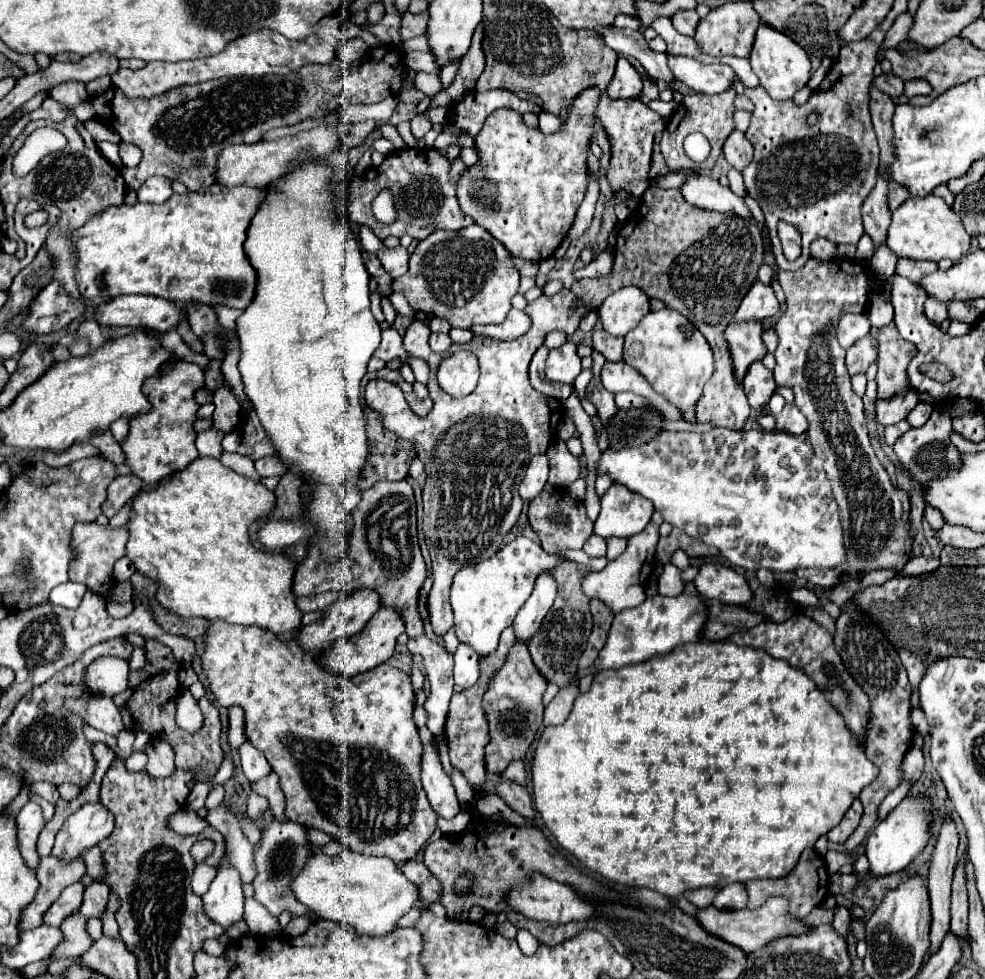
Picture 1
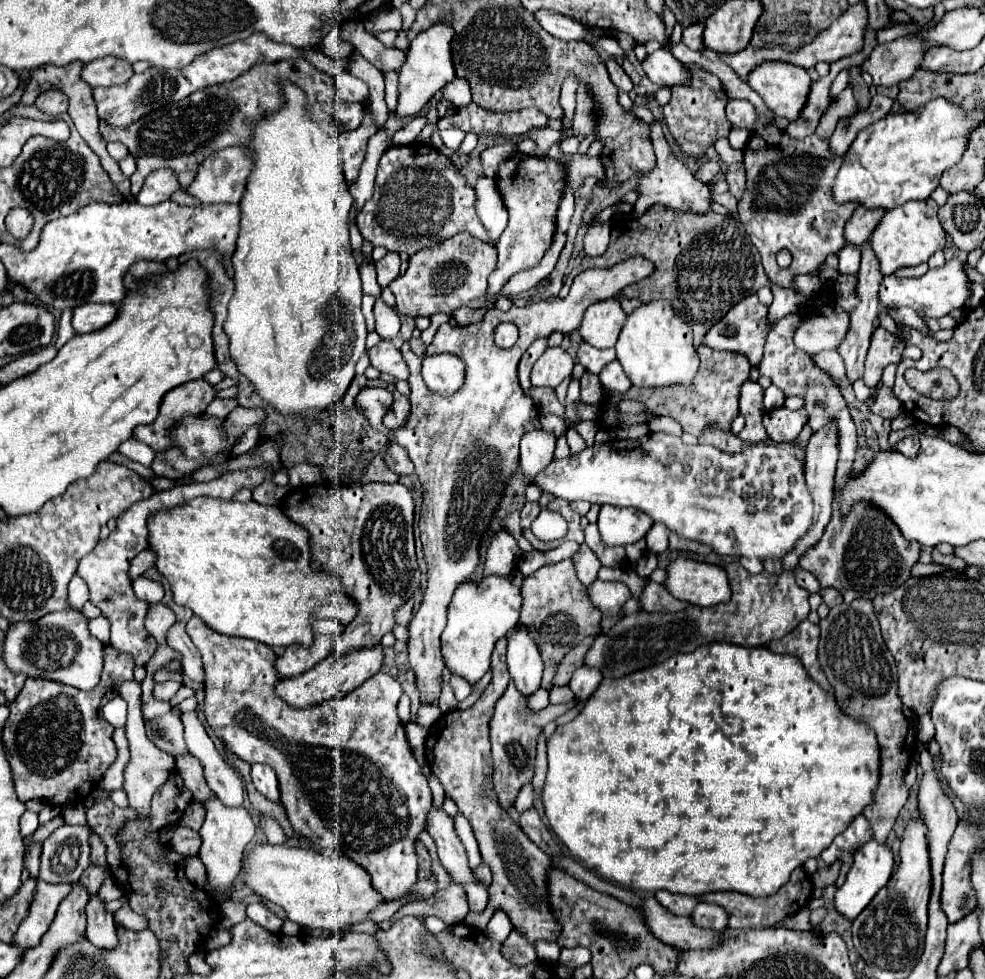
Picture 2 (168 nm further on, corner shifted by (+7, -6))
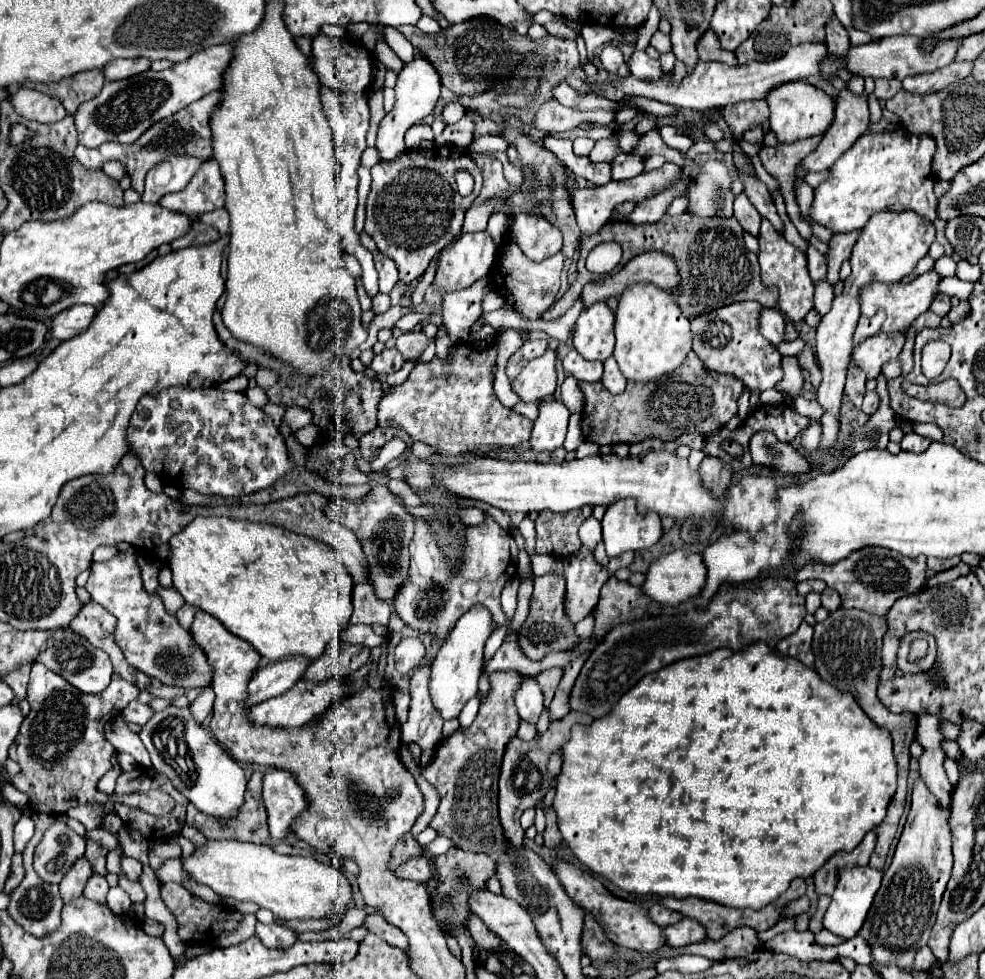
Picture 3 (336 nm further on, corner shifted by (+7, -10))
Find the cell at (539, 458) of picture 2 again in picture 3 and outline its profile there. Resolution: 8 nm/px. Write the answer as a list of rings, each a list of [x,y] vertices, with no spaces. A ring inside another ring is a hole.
[[[561,400],[541,402],[539,404],[539,418],[535,420],[533,434],[531,434],[531,450],[535,452],[553,452],[563,446],[565,432],[567,432],[569,410]]]

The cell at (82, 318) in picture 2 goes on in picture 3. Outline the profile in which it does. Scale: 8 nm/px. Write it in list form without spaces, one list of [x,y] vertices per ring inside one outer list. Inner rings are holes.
[[[91,306],[67,308],[67,312],[61,312],[59,316],[53,318],[51,334],[59,340],[69,340],[69,338],[77,336],[79,332],[85,332],[91,326],[97,310],[99,308],[91,308]]]

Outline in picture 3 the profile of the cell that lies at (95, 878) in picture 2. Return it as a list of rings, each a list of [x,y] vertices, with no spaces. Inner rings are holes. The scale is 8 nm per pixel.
[[[87,838],[87,852],[85,858],[91,862],[91,868],[95,874],[99,876],[107,876],[107,868],[105,868],[105,856],[107,856],[107,848],[99,846],[97,842]]]

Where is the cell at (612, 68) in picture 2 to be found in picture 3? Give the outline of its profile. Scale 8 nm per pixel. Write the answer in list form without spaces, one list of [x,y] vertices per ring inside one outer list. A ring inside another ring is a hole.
[[[605,46],[605,48],[603,48],[603,52],[601,52],[601,64],[603,64],[603,68],[605,68],[611,76],[627,78],[627,76],[631,74],[627,62],[623,60],[621,50],[615,48],[615,46]]]

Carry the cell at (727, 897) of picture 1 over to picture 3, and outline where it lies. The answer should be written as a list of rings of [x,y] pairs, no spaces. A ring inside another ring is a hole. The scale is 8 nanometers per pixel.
[[[683,918],[681,922],[667,926],[665,936],[667,936],[669,946],[687,946],[687,944],[707,940],[707,928],[703,924],[699,924],[697,920]]]

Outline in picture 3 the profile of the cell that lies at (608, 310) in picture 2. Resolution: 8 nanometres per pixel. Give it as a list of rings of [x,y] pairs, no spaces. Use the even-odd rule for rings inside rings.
[[[597,302],[585,308],[575,322],[573,346],[587,360],[607,360],[615,346],[615,312],[605,304]]]

